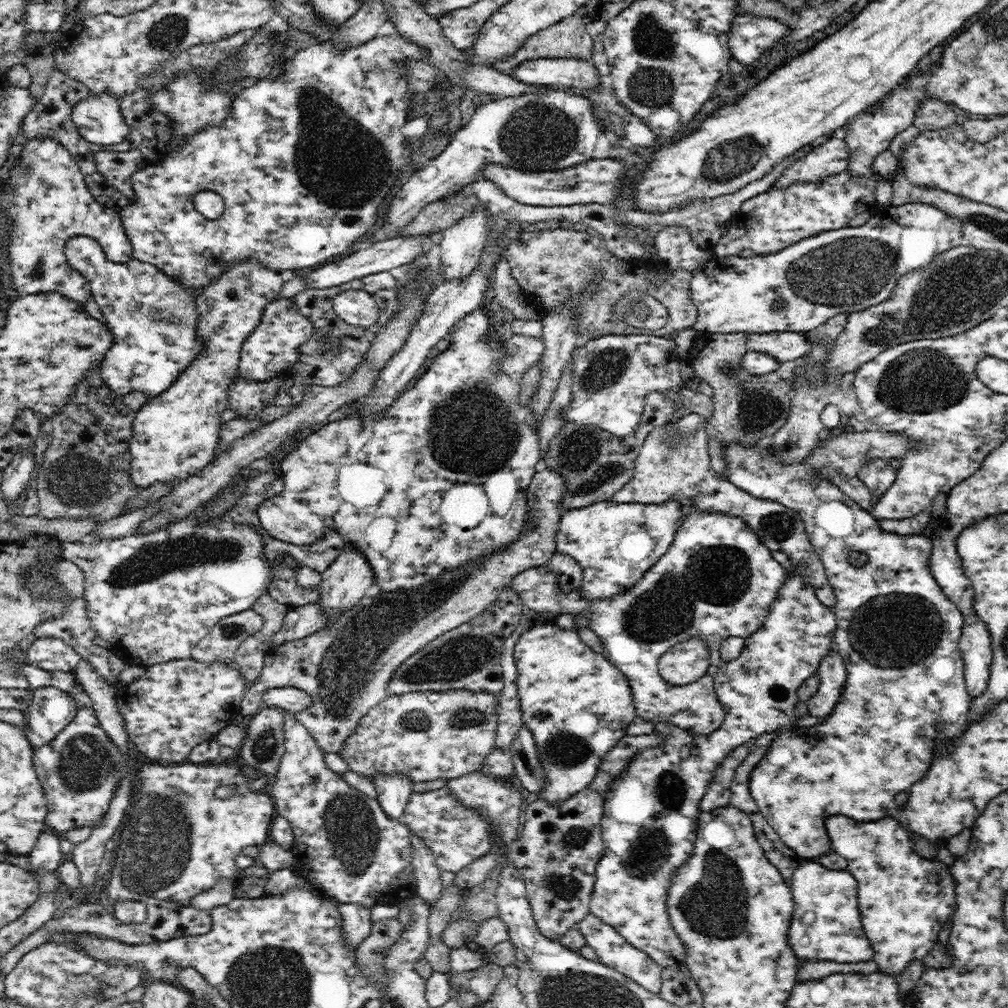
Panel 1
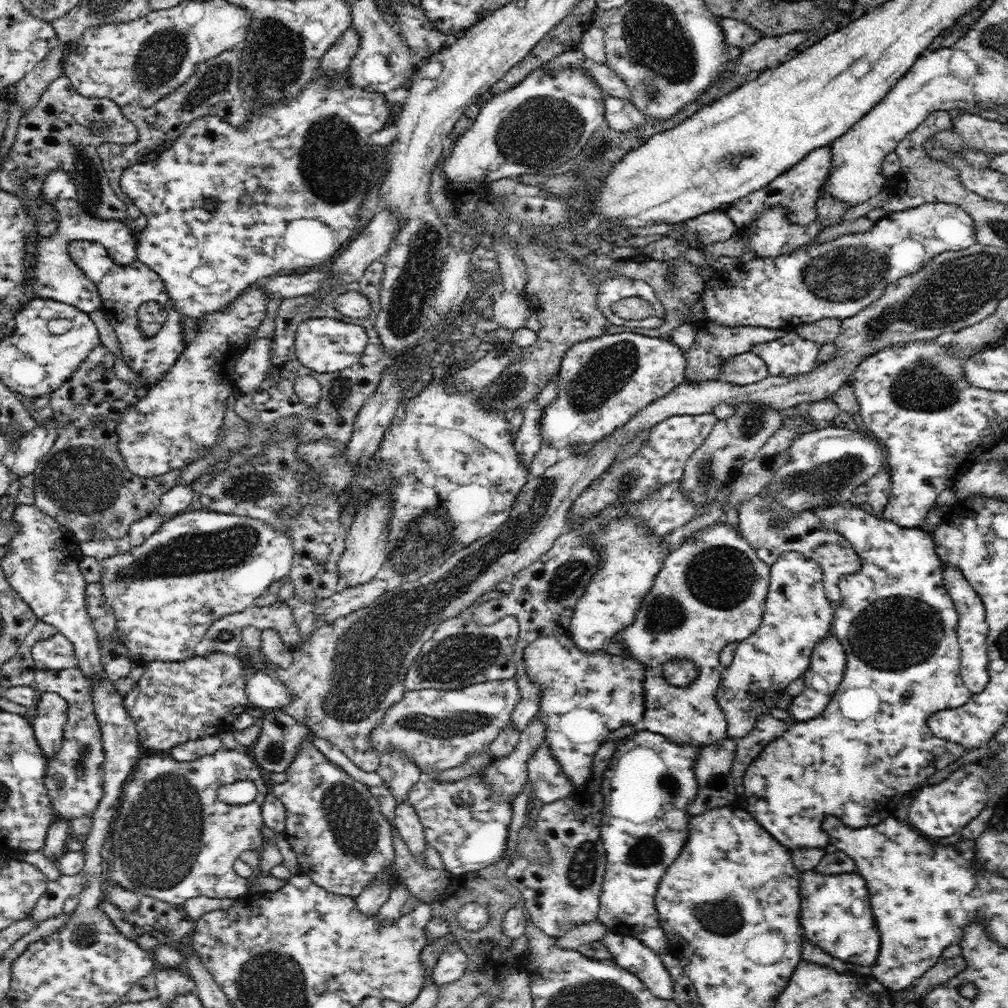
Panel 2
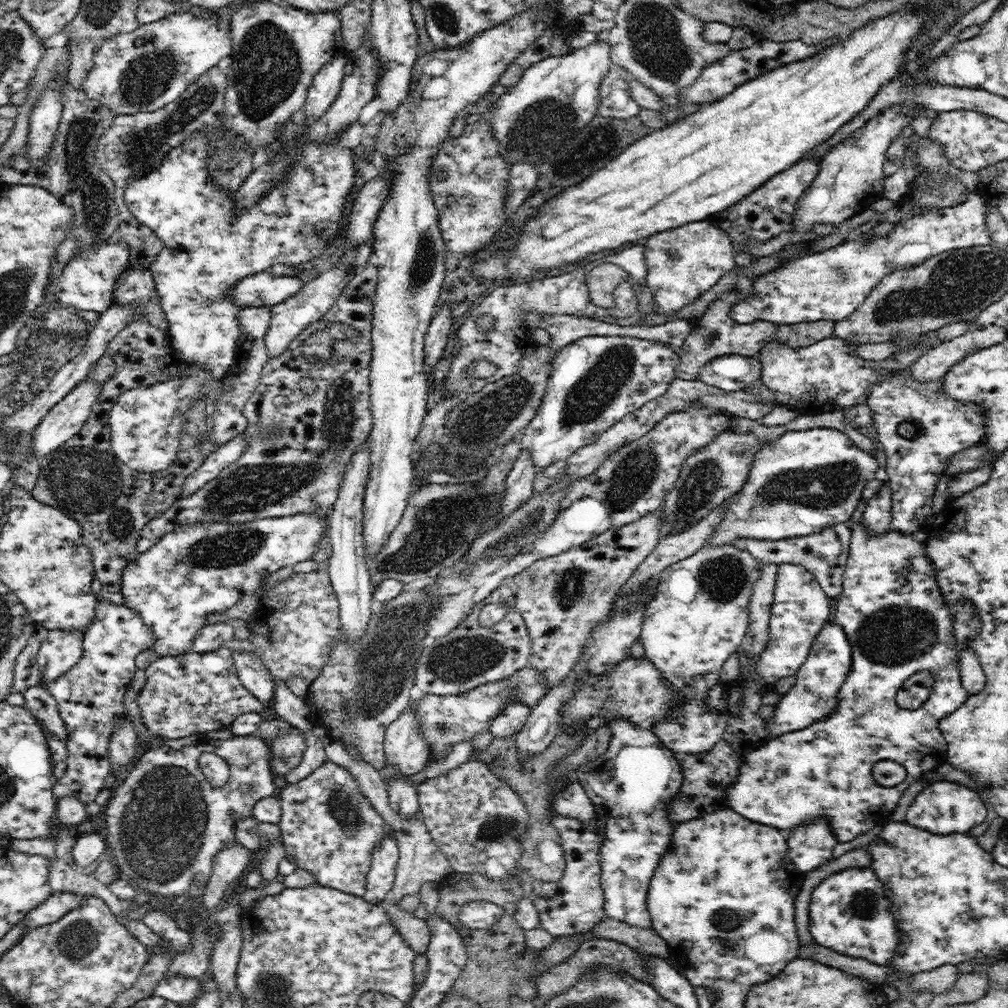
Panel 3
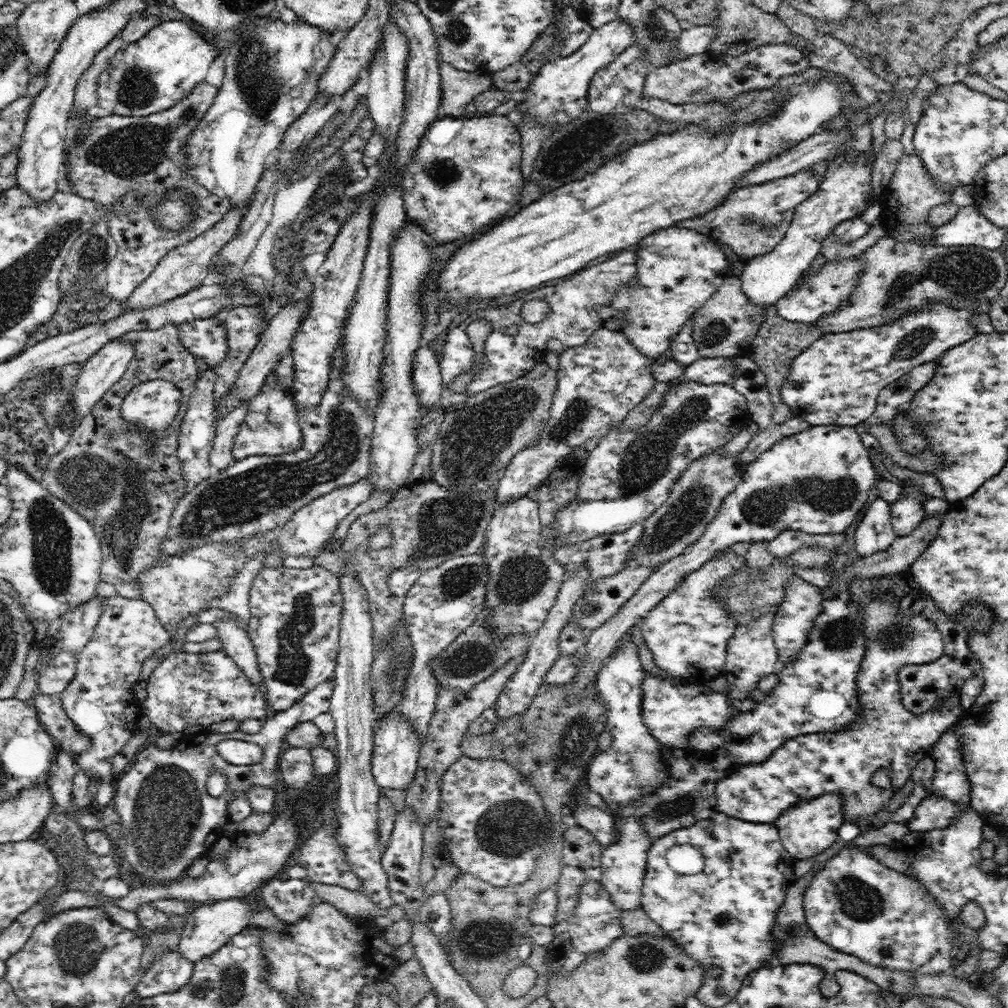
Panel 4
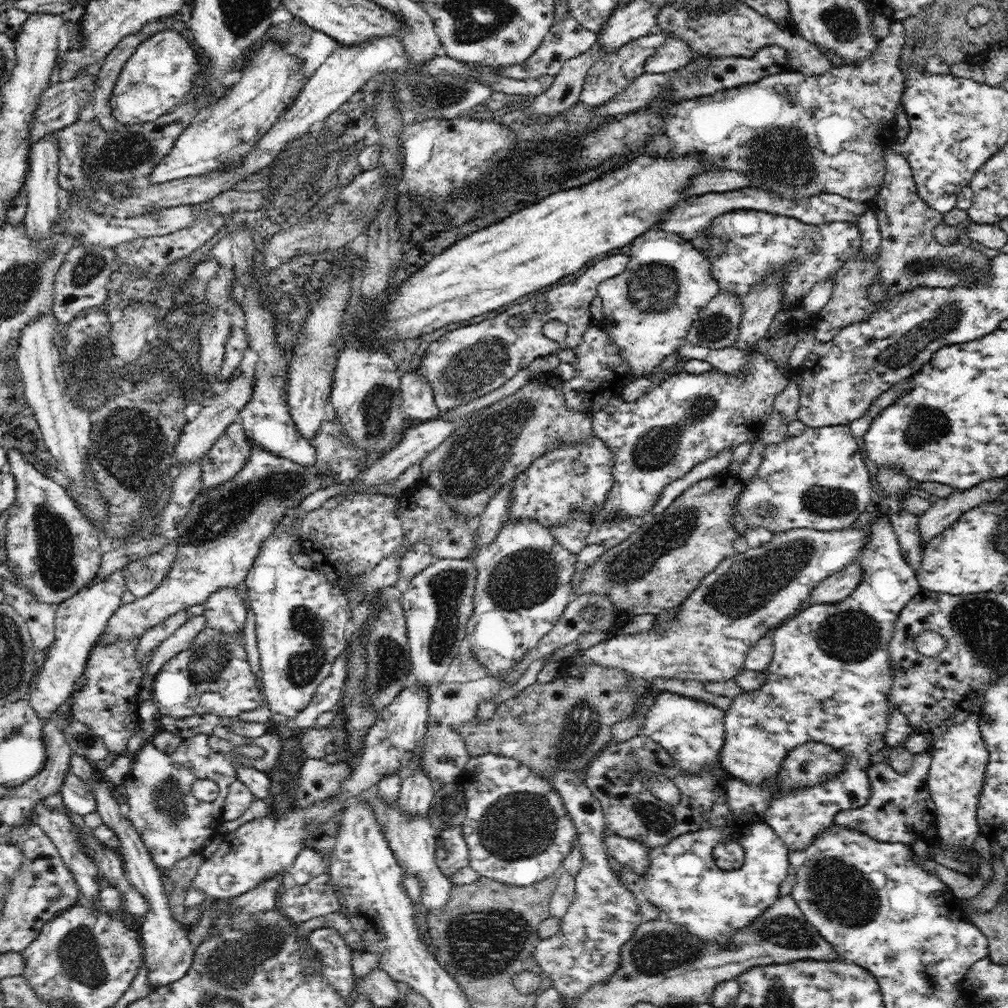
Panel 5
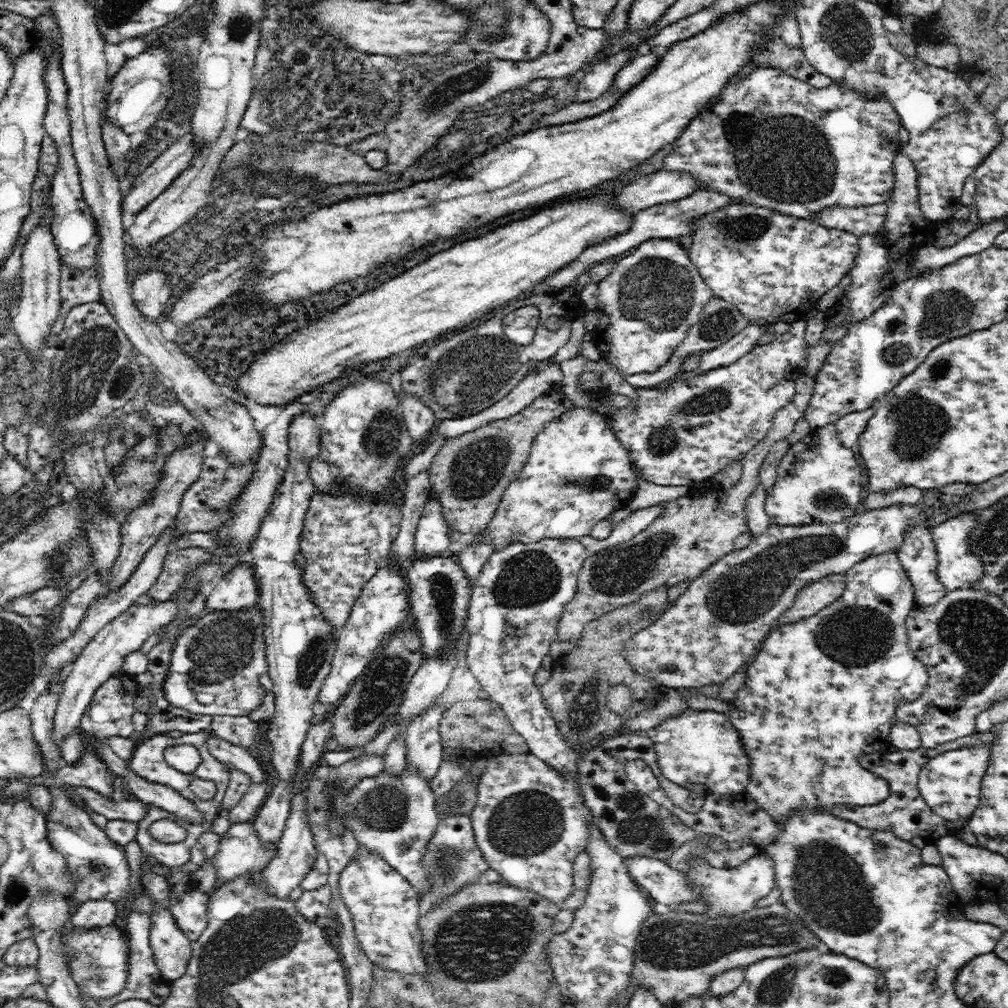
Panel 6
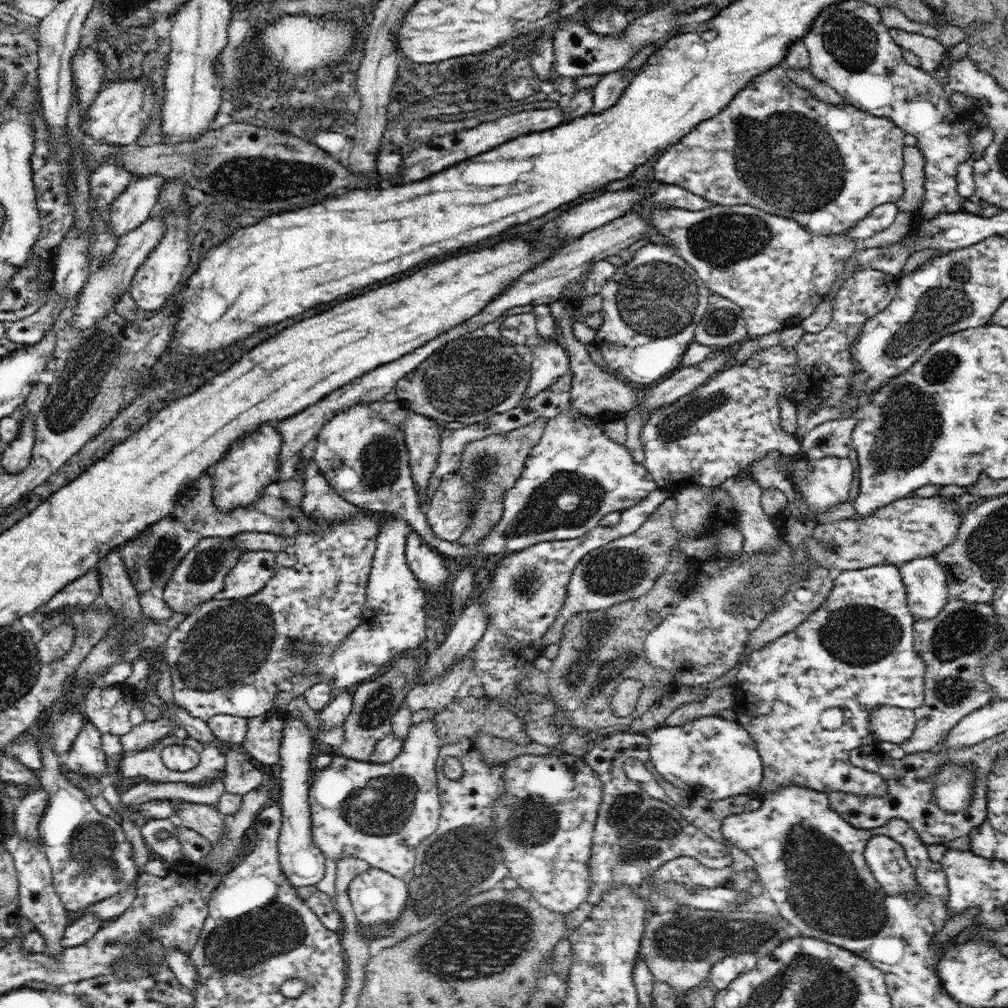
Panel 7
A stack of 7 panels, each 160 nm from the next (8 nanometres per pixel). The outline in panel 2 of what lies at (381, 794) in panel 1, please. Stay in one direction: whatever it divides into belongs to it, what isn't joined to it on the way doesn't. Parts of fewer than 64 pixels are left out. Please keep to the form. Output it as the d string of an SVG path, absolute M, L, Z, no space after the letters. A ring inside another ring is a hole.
M400 750L384 752L376 773L382 777L384 786L390 789L399 804L406 800L409 790L424 778L417 764Z

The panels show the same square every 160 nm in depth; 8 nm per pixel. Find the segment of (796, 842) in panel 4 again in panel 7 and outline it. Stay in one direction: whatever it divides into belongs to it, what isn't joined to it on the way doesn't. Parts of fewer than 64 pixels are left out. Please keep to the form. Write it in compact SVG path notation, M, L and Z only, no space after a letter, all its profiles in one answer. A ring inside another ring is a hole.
M876 564L876 566L868 566L868 568L860 568L860 570L841 571L835 574L833 579L833 587L829 592L827 599L817 608L802 624L796 627L796 630L787 632L784 636L772 640L770 644L766 644L760 650L754 650L752 654L748 654L747 658L740 662L740 669L736 674L735 684L733 687L733 707L736 714L736 721L746 729L752 741L756 744L757 752L760 754L763 764L763 778L759 785L757 794L763 798L778 788L784 786L802 786L810 788L821 793L829 792L848 792L862 796L880 796L883 797L887 793L886 782L878 773L868 772L866 770L853 767L849 760L851 751L859 746L878 745L875 736L869 731L869 718L871 712L882 705L892 705L900 708L915 709L925 701L925 667L921 663L919 654L915 649L915 640L913 637L913 626L915 620L912 611L907 605L907 592L903 583L902 575L899 567L893 564Z

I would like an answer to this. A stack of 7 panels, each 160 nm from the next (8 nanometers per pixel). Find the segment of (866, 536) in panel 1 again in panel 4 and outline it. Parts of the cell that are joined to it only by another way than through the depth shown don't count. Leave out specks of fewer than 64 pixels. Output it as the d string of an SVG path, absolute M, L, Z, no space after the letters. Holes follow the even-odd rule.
M909 568L904 572L870 580L856 578L850 584L850 590L844 596L858 605L858 611L862 613L864 619L862 629L866 633L866 652L856 676L856 693L862 708L860 720L842 732L834 730L795 736L794 739L782 744L764 763L740 766L730 777L717 783L715 795L719 812L732 818L746 820L748 823L774 823L778 816L788 811L788 808L800 804L800 800L810 800L824 793L838 793L843 800L845 822L855 822L860 818L865 819L866 816L876 816L880 810L888 807L894 790L900 790L906 784L920 760L932 758L936 742L940 742L940 736L958 722L965 710L961 706L958 694L942 700L942 706L938 706L936 710L928 710L920 715L911 713L900 700L898 669L905 664L931 663L944 654L941 632L931 620L919 614L906 616L899 611L900 600L918 589L920 589L918 583ZM880 768L888 769L892 790L883 790L872 785L872 778Z

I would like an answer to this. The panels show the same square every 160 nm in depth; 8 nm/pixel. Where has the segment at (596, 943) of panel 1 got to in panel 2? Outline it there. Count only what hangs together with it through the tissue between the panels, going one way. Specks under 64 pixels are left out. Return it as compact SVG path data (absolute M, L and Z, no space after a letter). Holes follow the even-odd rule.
M612 929L604 934L602 942L612 953L612 960L638 977L654 996L672 999L674 979L658 953L633 936L619 934Z

